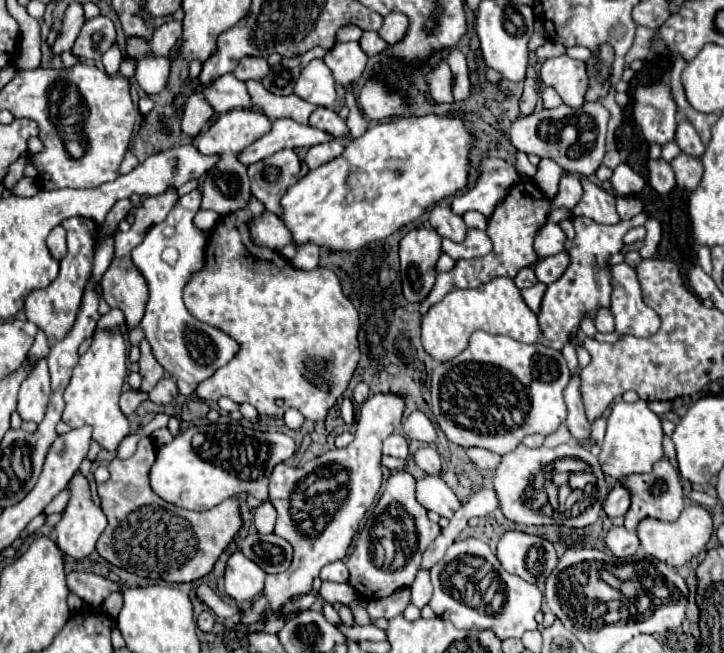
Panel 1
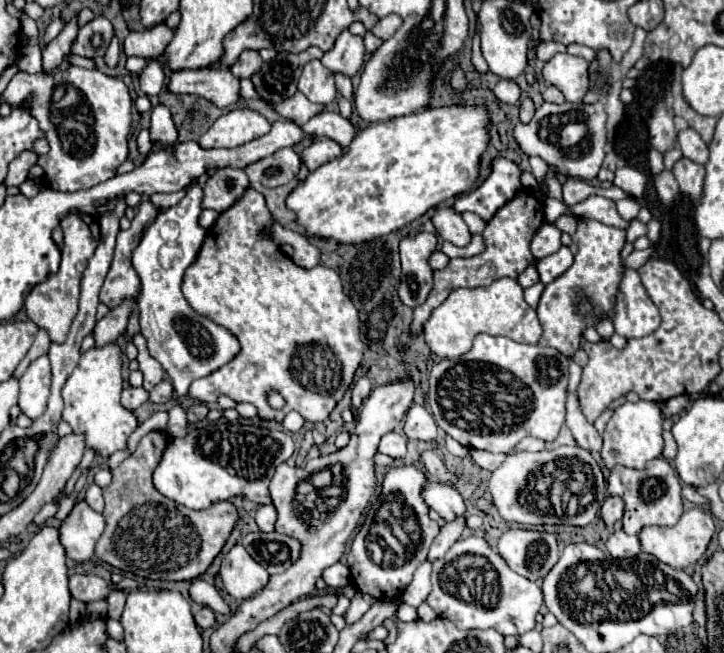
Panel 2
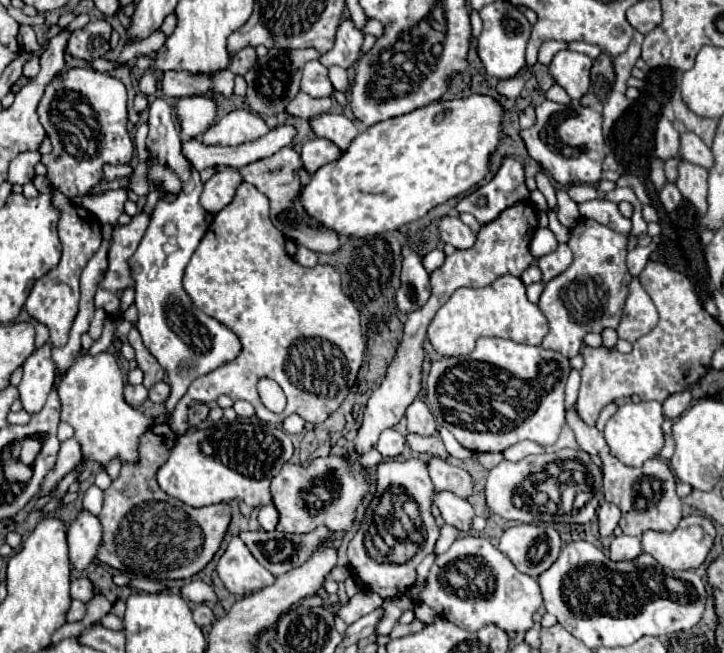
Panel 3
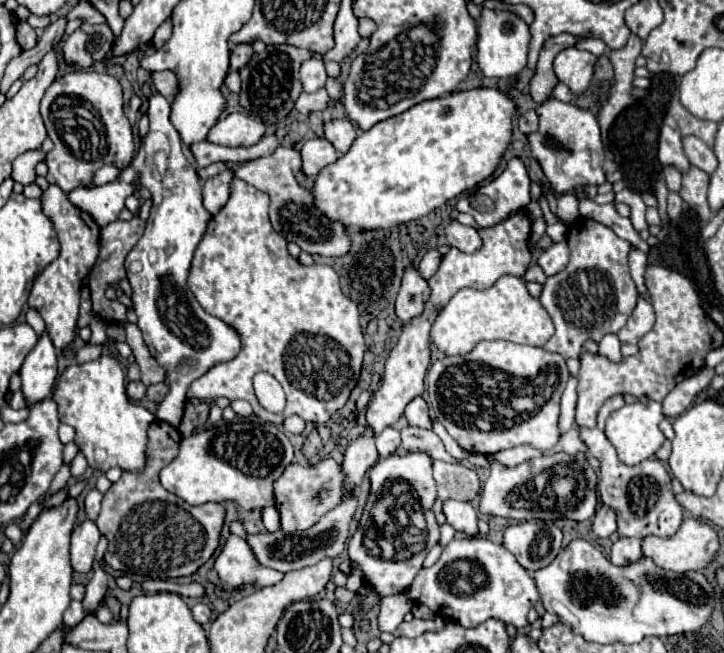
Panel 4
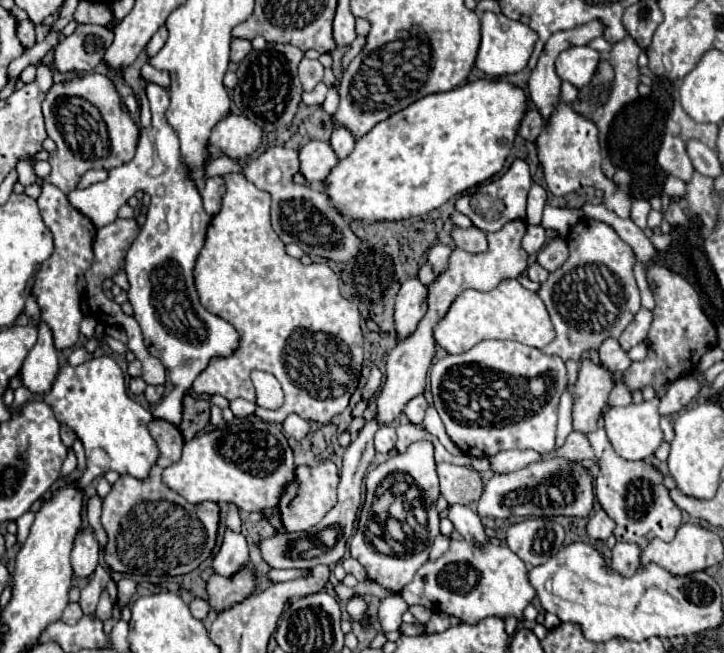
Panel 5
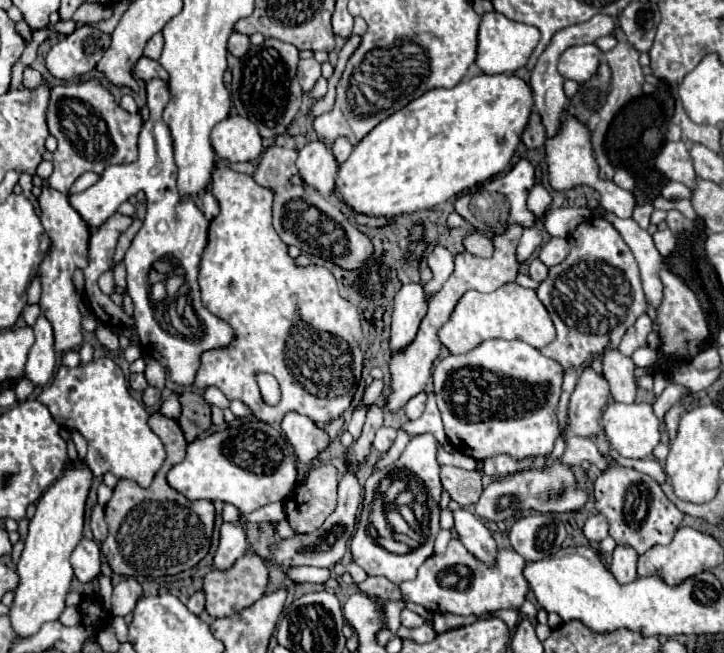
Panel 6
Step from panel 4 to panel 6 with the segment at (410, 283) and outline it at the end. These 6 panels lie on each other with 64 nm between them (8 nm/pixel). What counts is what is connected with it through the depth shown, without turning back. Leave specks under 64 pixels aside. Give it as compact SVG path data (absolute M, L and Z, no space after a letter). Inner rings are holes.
M404 284L394 298L392 332L390 332L390 352L402 352L416 338L418 326L426 316L426 300L422 284Z

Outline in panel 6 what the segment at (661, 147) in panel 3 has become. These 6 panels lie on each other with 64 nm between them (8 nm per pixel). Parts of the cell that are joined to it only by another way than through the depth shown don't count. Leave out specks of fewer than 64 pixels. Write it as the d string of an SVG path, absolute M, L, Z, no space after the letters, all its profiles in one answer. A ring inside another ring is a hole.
M666 142L656 158L656 168L670 180L682 182L690 190L696 188L696 172L690 150L684 142Z

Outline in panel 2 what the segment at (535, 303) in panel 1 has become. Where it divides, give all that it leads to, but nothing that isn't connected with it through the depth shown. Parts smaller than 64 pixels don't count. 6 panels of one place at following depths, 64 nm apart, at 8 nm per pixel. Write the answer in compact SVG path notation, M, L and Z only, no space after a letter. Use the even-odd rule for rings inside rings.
M538 282L538 284L534 284L534 286L530 286L530 288L524 290L524 298L526 298L526 302L528 302L532 308L538 306L538 300L540 300L542 290L544 290L544 284L542 284L542 282Z

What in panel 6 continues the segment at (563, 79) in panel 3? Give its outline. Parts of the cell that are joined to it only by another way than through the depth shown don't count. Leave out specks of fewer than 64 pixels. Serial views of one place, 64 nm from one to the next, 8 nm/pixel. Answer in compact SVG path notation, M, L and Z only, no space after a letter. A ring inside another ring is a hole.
M582 44L582 46L570 46L558 62L558 72L564 78L576 80L576 82L586 82L590 80L600 64L600 48L596 44Z

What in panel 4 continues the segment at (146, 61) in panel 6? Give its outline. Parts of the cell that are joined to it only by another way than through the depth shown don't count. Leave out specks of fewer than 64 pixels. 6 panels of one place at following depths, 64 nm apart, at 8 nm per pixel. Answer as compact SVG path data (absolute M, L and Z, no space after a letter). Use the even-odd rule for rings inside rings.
M170 70L164 72L150 72L150 80L158 92L162 92L166 98L172 98L176 92L176 76Z

